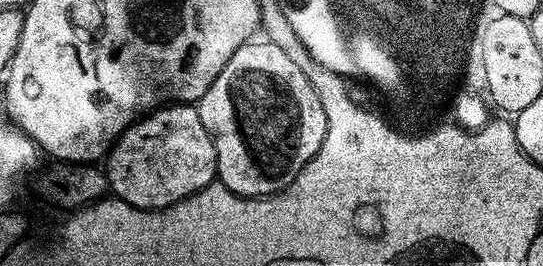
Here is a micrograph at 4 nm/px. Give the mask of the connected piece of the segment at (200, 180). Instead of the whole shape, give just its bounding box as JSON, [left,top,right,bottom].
[107,103,217,209]

